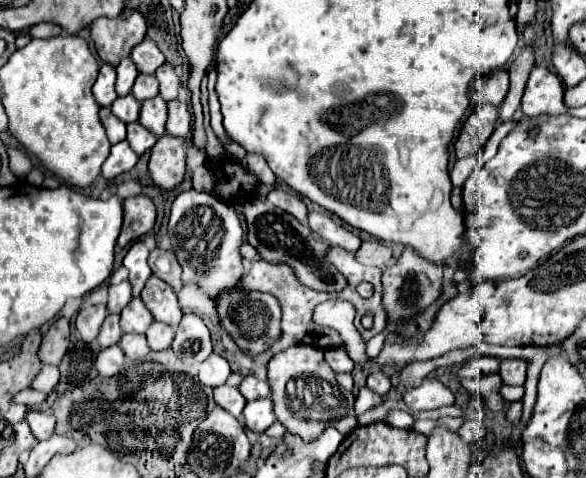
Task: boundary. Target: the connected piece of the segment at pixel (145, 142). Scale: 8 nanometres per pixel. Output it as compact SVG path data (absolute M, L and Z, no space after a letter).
M129 123L127 125L127 141L137 155L143 155L145 151L151 149L151 145L157 141L157 137L153 133L149 133L145 127L141 127L139 123Z

